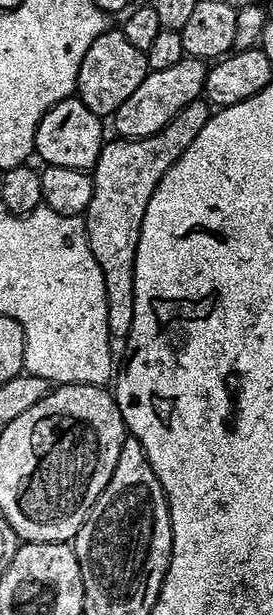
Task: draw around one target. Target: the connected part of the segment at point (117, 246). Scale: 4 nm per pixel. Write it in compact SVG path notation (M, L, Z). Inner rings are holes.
M200 98L189 102L185 110L178 112L161 131L152 136L142 136L136 140L126 138L108 139L103 145L93 169L93 198L85 213L87 225L87 241L89 250L93 250L93 258L97 266L101 266L101 274L105 278L105 302L107 303L107 325L112 337L125 338L131 333L133 326L133 306L135 305L135 259L137 258L137 242L141 238L141 222L145 218L145 206L149 206L149 198L153 198L153 190L161 182L161 178L189 150L189 145L197 134L209 122L212 109L206 99Z

